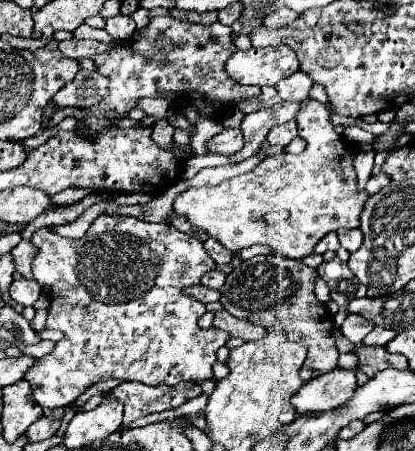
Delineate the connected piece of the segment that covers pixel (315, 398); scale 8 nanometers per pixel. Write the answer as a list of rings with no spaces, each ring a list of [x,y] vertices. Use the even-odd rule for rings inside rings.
[[[336,367],[330,373],[318,375],[304,383],[292,396],[291,403],[298,413],[328,411],[346,403],[354,395],[356,387],[356,371]]]

